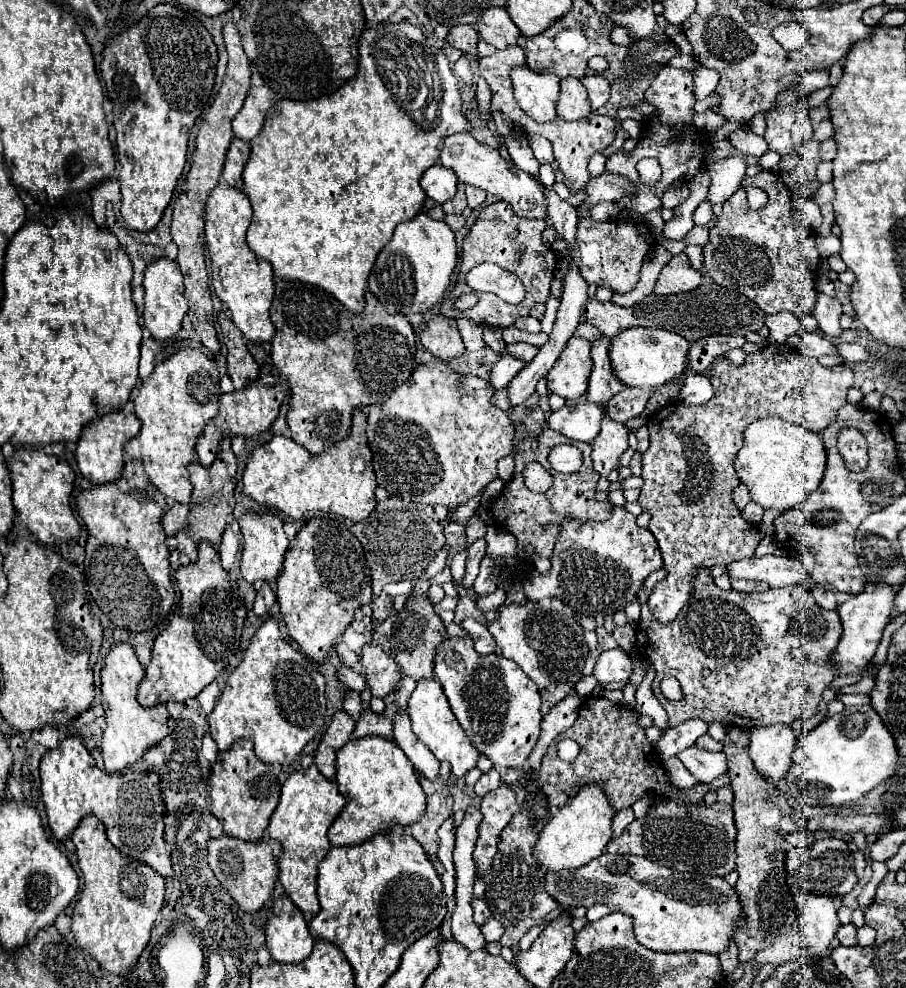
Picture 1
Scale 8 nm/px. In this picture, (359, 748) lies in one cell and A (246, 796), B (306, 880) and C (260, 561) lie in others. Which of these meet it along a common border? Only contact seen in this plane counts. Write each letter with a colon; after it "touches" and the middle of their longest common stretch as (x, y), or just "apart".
A: apart
B: touches (339, 813)
C: apart

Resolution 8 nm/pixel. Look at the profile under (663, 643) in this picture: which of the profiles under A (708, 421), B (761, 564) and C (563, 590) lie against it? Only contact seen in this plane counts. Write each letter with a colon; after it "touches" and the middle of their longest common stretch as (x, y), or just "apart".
A: touches (683, 607)
B: touches (788, 585)
C: touches (643, 581)

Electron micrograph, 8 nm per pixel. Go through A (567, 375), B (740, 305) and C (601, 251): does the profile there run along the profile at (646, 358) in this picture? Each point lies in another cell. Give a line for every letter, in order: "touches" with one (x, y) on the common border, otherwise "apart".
A: apart
B: touches (654, 326)
C: apart

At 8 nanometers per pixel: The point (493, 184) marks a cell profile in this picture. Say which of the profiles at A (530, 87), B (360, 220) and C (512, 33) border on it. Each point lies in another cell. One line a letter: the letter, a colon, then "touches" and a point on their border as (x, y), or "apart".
A: apart
B: touches (444, 140)
C: apart

